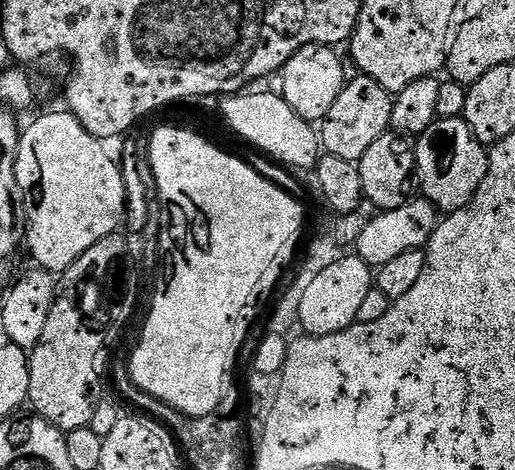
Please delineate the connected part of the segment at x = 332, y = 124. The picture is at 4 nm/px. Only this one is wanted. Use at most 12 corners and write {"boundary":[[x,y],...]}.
{"boundary":[[345,83],[318,124],[323,151],[358,162],[389,131],[393,97]]}

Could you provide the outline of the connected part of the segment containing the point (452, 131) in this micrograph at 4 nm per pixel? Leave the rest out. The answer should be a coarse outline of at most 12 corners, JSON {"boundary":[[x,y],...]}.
{"boundary":[[462,118],[415,137],[415,183],[441,213],[467,206],[488,173]]}

